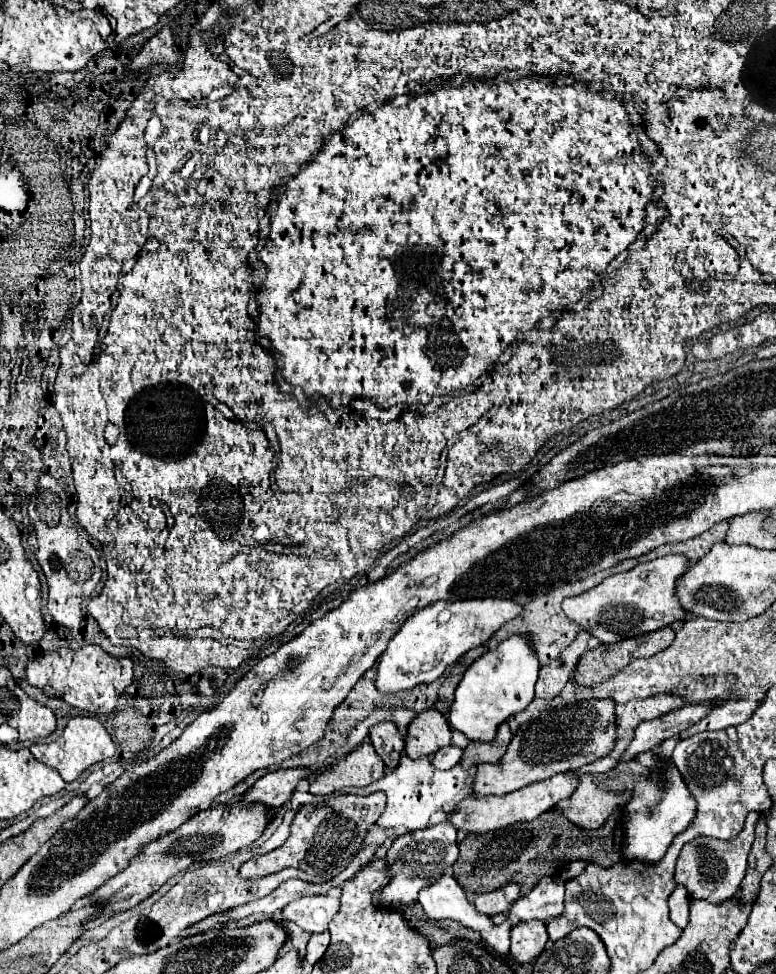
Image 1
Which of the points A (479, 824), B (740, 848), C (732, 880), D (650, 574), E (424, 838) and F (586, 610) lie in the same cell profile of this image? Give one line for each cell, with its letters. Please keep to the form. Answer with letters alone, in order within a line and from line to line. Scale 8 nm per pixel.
A
B C
D F
E

